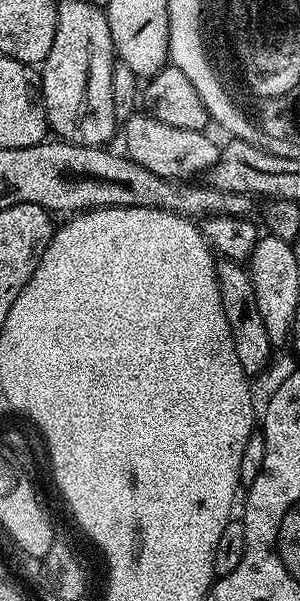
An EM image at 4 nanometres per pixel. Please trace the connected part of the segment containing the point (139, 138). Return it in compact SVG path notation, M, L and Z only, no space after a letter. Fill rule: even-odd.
M136 112L126 119L121 126L121 138L127 145L126 157L132 158L141 168L149 168L162 178L191 180L202 172L210 171L219 158L220 143L210 138L210 133L189 128L173 128L173 124L165 124L157 120L149 112Z

